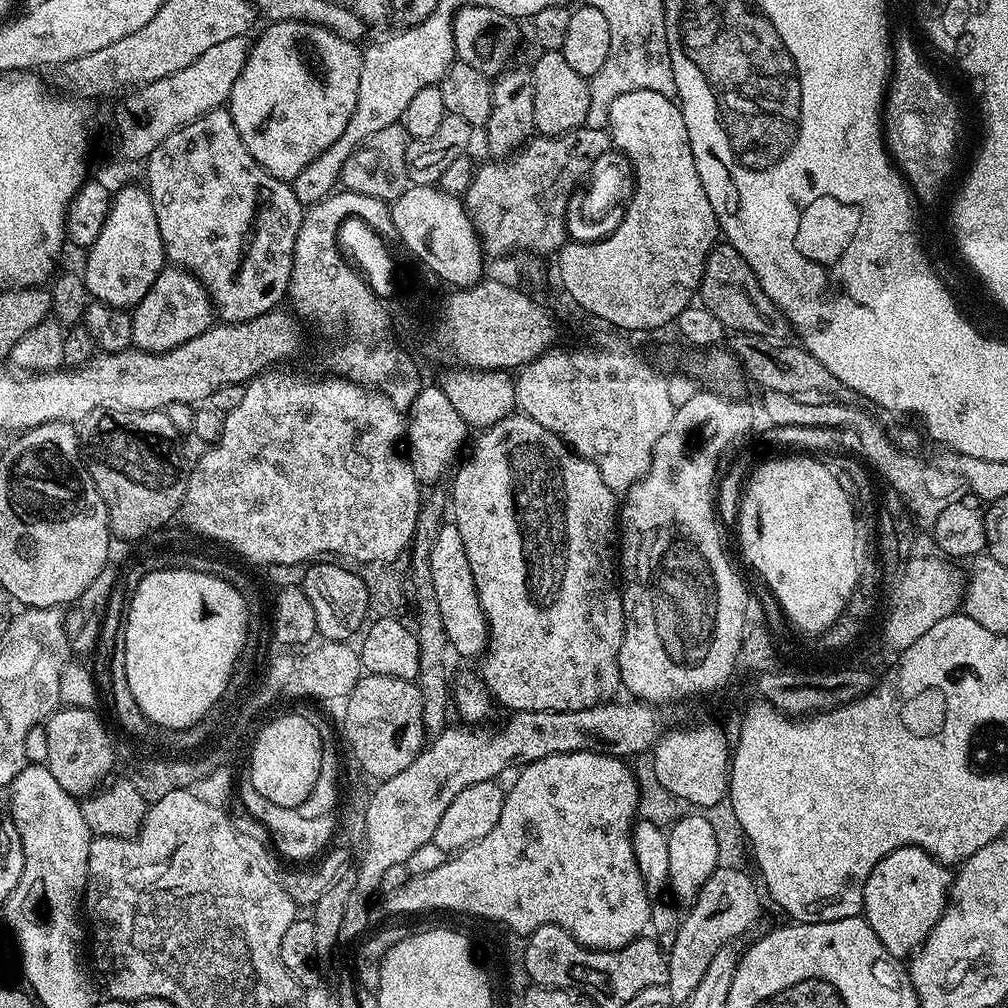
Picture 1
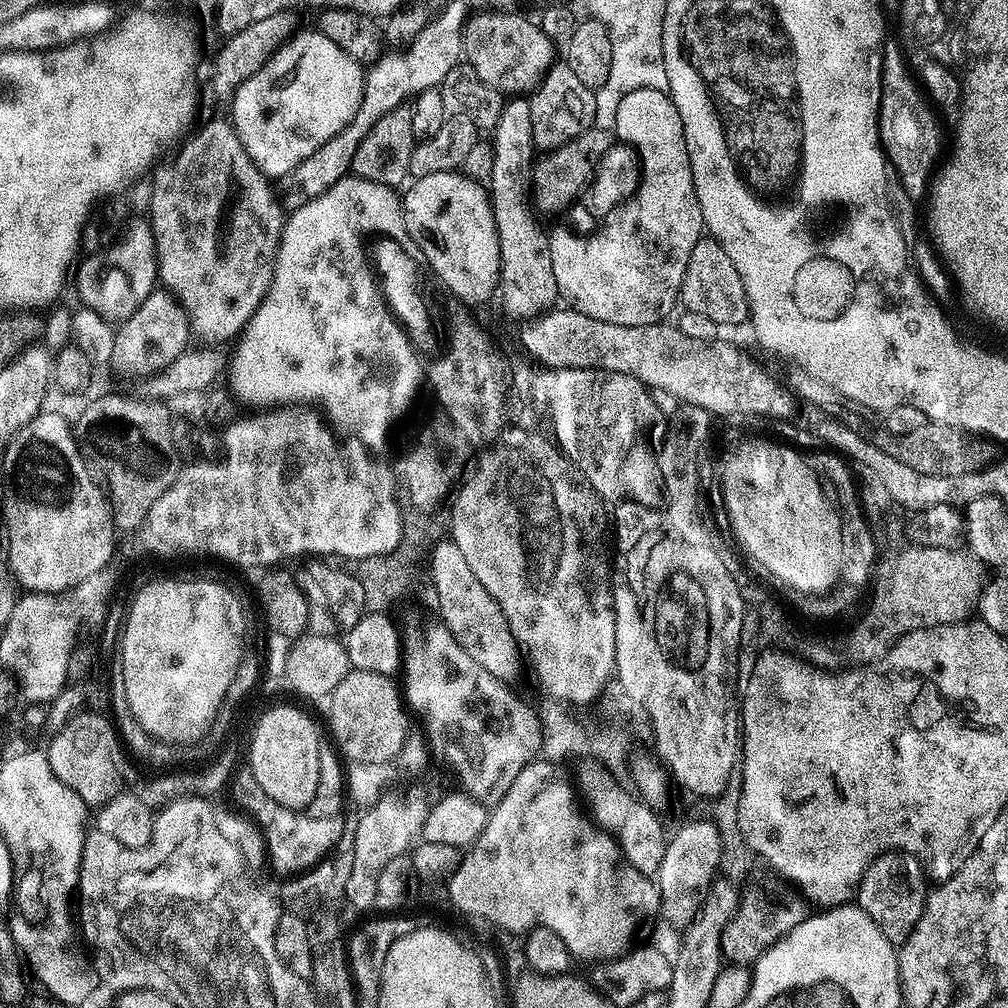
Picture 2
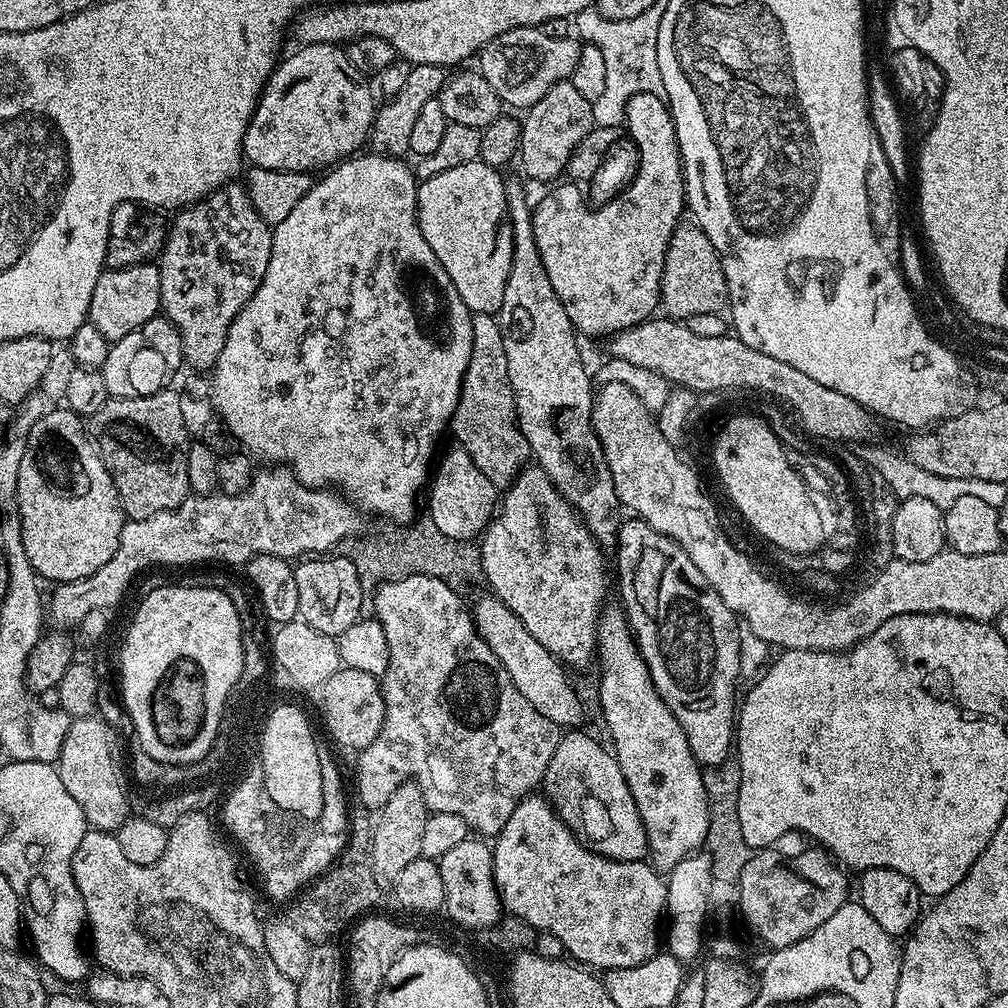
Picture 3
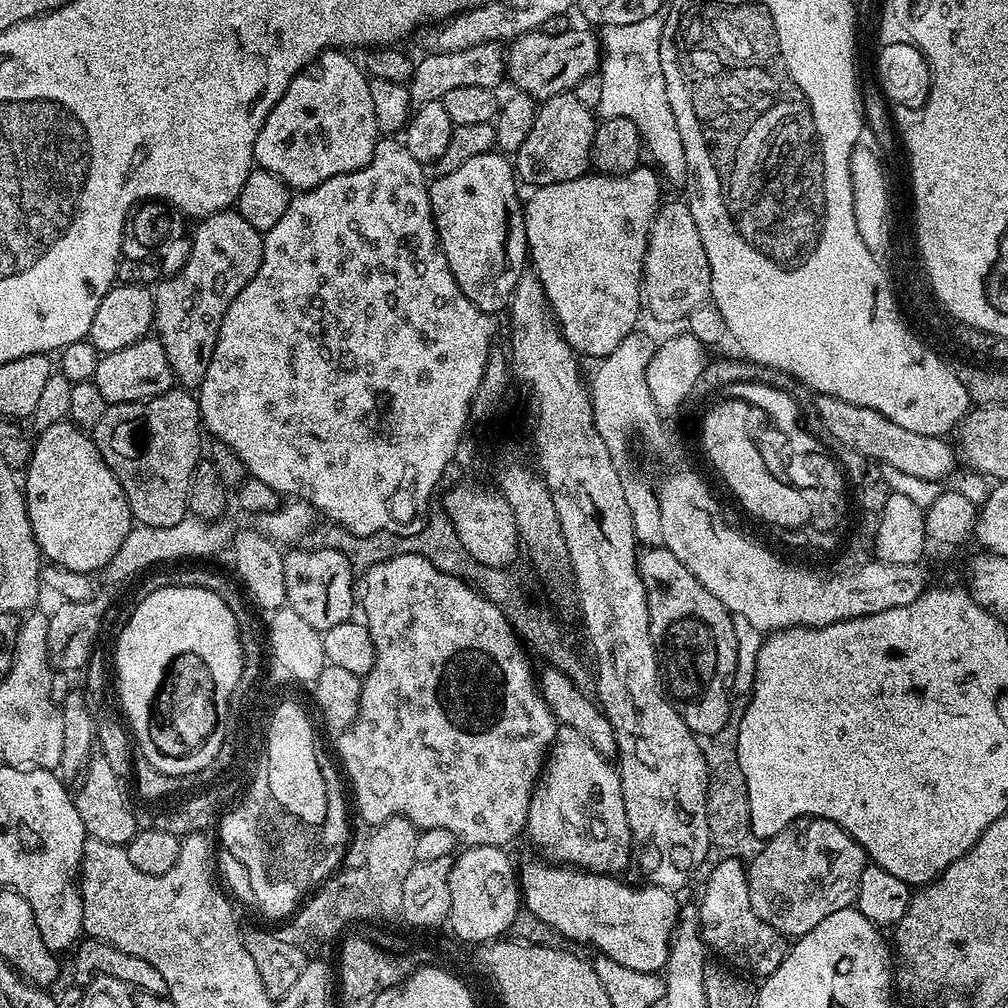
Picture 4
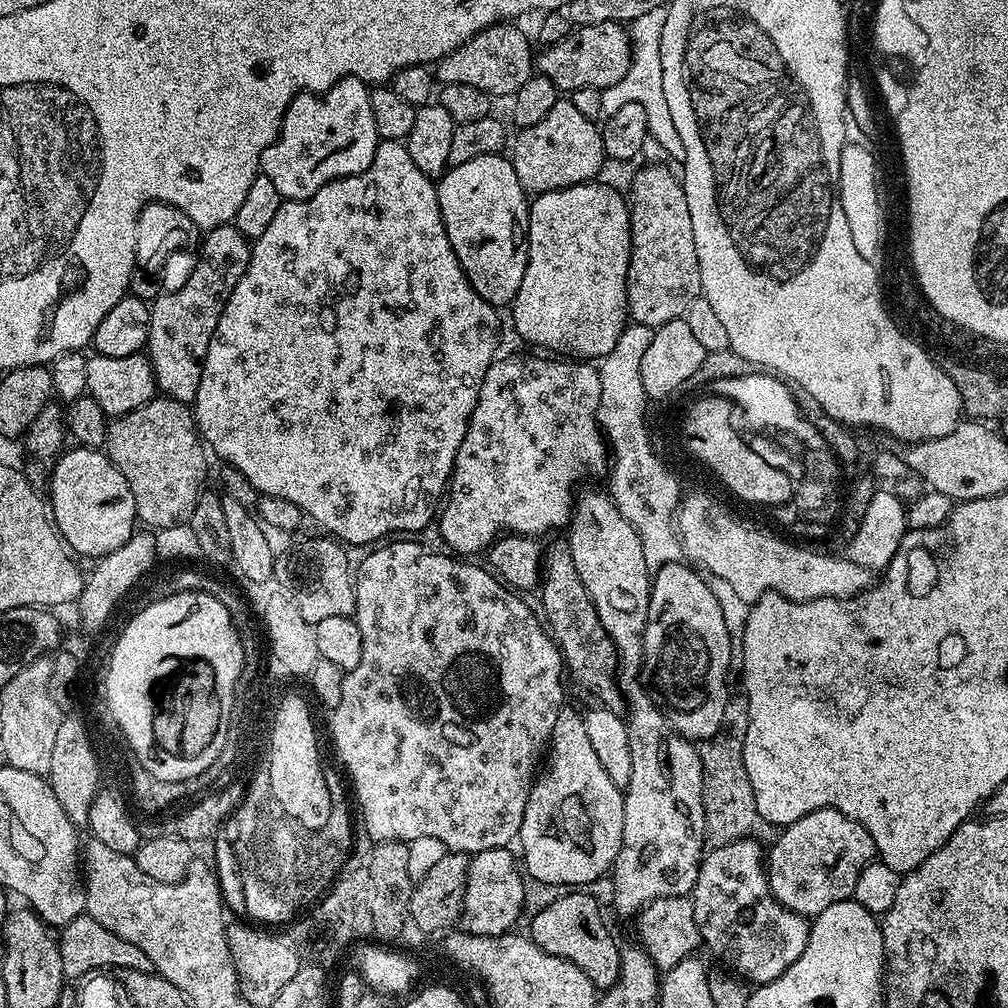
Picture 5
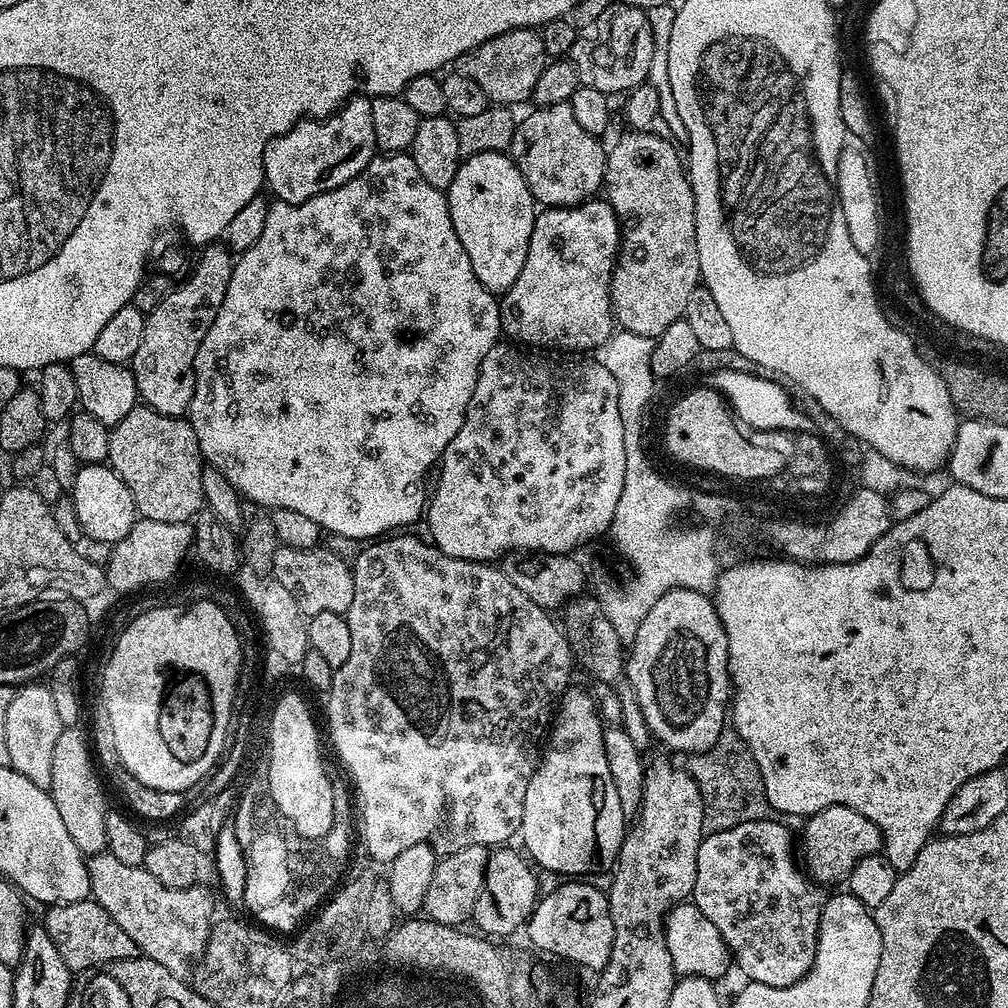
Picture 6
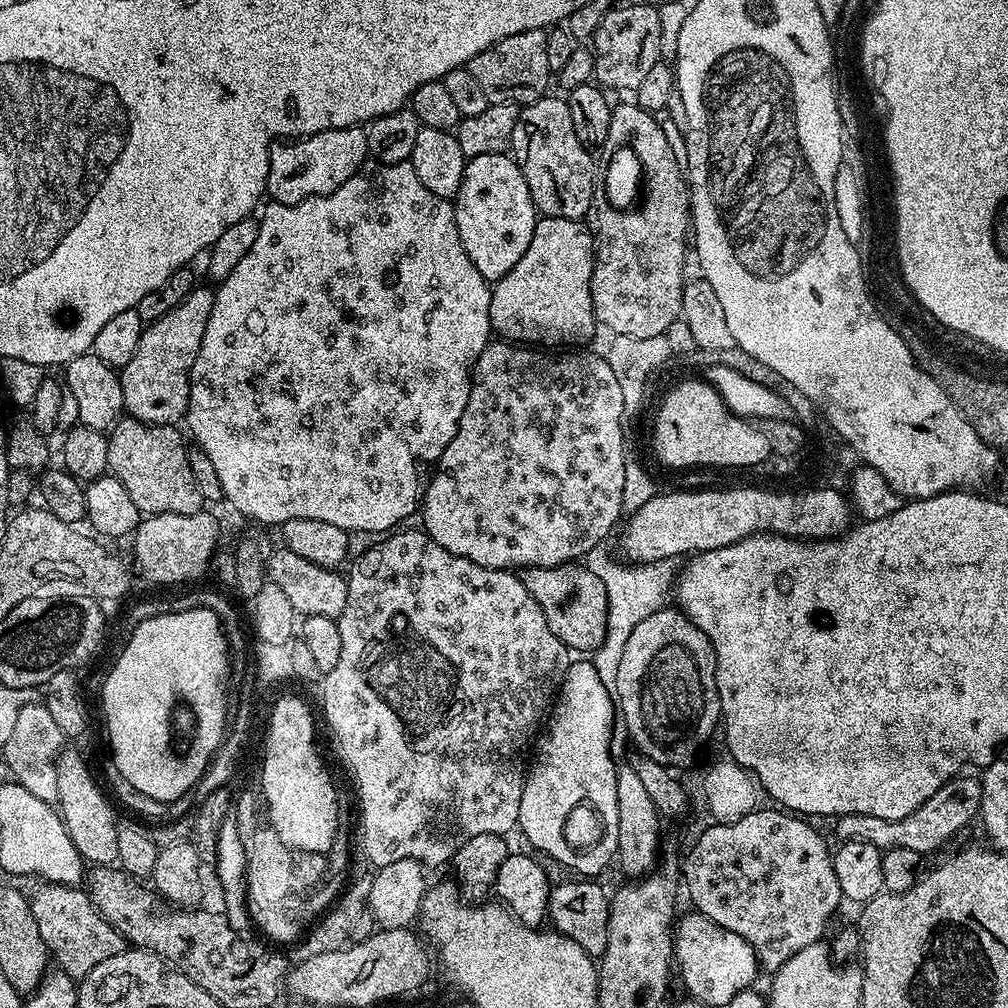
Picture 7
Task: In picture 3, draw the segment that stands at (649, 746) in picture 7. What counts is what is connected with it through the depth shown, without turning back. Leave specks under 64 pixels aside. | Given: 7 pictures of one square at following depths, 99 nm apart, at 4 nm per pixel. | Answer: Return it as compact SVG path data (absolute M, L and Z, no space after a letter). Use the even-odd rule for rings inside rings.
M628 519L620 525L618 547L615 549L616 568L620 571L619 603L650 670L650 678L662 702L666 702L670 714L678 720L678 726L682 726L694 758L701 766L722 765L729 759L734 744L734 721L738 716L736 680L741 679L738 650L742 631L738 617L726 602L722 602L722 598L718 598L710 582L702 578L702 570L690 562L690 554L682 550L677 540L654 530L642 519Z

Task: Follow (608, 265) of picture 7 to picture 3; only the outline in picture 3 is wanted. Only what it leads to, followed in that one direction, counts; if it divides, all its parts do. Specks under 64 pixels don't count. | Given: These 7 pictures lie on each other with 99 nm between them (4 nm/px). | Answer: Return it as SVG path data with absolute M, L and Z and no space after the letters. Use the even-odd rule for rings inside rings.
M681 223L676 233L670 238L660 283L660 304L668 311L665 313L669 317L681 322L687 322L694 314L723 313L725 311L728 304L728 283L720 265L720 256L714 250L714 246L710 246L710 238L706 238L706 234L695 223Z

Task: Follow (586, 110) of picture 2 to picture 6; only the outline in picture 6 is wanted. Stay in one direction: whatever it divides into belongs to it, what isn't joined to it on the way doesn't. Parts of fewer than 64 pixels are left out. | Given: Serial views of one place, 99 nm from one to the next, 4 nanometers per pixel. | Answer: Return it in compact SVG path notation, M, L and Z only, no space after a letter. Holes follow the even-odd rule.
M571 103L533 107L533 112L516 126L510 155L518 166L537 205L572 208L593 199L604 186L605 145L586 134L574 119Z

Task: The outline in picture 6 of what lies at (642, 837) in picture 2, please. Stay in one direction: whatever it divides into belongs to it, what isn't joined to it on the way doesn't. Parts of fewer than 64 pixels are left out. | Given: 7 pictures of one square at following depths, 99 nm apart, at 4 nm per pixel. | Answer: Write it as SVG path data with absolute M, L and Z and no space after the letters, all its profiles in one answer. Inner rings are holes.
M575 686L565 688L550 721L546 751L530 778L530 786L526 786L526 806L522 806L518 833L519 839L524 839L523 851L533 865L541 864L548 872L561 872L564 878L584 878L589 875L587 872L611 869L626 835L626 813L618 802L618 790L614 790L614 778L610 778L610 766L606 762L604 730L594 696L592 700L590 693Z

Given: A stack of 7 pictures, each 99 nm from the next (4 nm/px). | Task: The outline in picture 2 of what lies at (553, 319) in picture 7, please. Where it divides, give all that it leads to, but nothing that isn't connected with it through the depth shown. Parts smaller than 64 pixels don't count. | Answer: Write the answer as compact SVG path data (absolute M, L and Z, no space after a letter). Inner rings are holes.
M649 88L630 90L630 94L618 102L615 131L624 132L623 143L632 145L639 153L640 184L636 192L603 217L604 225L597 232L592 230L581 234L568 226L551 229L548 232L550 259L560 296L568 299L565 301L571 307L582 314L590 314L590 318L598 318L598 322L618 326L650 326L667 321L671 317L668 315L677 311L686 266L690 262L690 250L694 250L706 232L702 206L698 206L682 118L667 92Z

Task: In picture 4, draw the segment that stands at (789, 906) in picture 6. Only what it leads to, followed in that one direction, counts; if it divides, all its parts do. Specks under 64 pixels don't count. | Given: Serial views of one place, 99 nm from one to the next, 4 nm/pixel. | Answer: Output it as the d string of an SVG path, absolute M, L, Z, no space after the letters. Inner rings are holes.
M739 859L718 861L713 863L710 869L712 873L704 884L704 897L698 900L700 937L721 961L727 962L733 969L744 974L751 974L753 977L757 976L756 978L769 976L774 970L778 970L778 966L784 961L786 937L754 914L748 901L748 874L745 865Z

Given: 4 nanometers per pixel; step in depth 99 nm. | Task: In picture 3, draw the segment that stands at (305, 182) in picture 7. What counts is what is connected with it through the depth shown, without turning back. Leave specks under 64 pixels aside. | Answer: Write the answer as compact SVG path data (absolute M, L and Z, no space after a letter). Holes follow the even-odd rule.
M305 44L303 46L297 47L295 50L297 52L290 53L289 56L285 58L285 60L283 57L283 59L281 59L279 63L277 63L276 69L273 70L272 72L272 77L269 78L268 81L264 84L264 90L260 94L260 101L258 101L256 104L256 109L254 110L254 114L250 118L250 122L248 123L248 129L246 130L246 134L244 135L244 158L249 165L255 166L257 168L265 168L266 170L286 170L287 172L315 173L317 171L316 168L320 168L319 170L324 170L324 169L327 169L329 166L336 166L340 163L340 161L346 160L348 159L349 156L359 153L361 149L363 149L363 148L360 148L363 146L363 144L365 147L366 141L369 139L369 136L372 130L372 119L375 118L376 113L378 111L378 104L377 104L377 101L375 102L372 101L373 89L370 87L370 84L369 84L370 89L368 89L368 84L366 81L364 81L364 80L367 80L365 73L359 72L359 70L356 67L354 67L352 63L348 61L348 53L347 51L345 51L343 47L337 46L335 44Z

